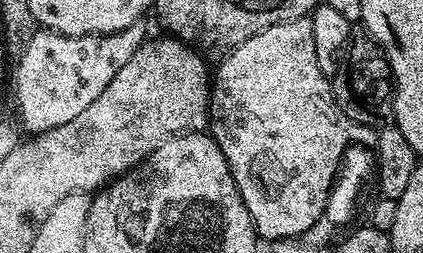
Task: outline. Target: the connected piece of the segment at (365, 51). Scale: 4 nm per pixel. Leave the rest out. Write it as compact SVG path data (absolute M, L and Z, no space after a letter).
M350 33L349 45L341 53L341 62L331 79L333 96L351 120L374 128L388 126L393 117L393 73L377 43L368 33L360 33Z

